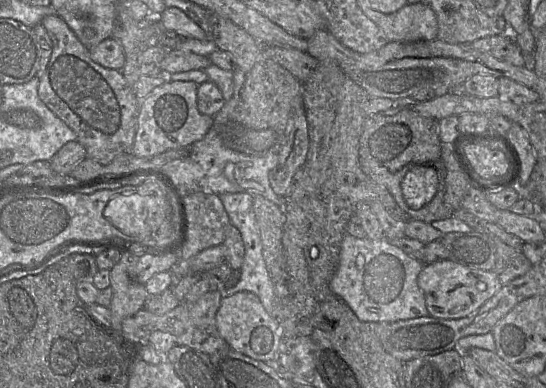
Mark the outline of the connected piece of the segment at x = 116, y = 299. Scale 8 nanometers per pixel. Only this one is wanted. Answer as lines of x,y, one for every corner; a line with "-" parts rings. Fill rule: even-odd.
117,263
110,270
112,299
109,309
113,326
122,330
122,322
144,308
149,296
145,286
133,281
123,263

